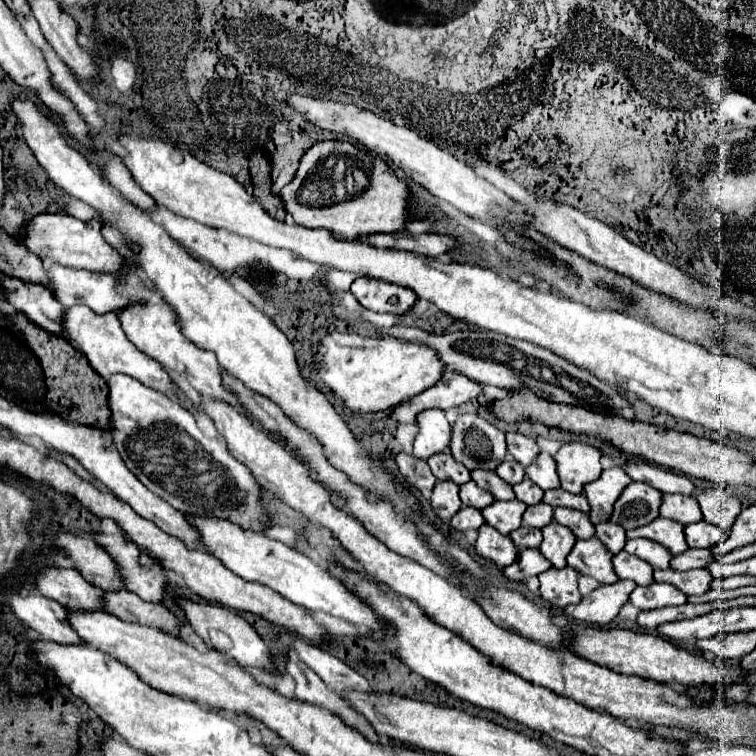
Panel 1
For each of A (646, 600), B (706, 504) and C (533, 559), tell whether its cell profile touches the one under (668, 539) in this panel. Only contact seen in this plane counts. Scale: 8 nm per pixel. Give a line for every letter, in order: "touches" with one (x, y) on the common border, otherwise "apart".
A: apart
B: apart
C: apart

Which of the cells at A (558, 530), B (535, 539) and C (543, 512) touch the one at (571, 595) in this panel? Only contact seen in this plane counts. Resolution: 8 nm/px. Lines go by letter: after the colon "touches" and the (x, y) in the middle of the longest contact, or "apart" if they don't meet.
A: touches (558, 567)
B: apart
C: apart

